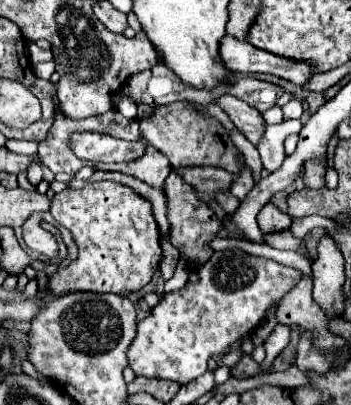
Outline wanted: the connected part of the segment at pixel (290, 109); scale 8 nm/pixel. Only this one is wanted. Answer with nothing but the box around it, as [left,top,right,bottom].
[283,99,304,120]

